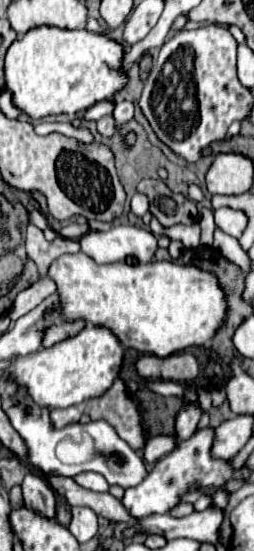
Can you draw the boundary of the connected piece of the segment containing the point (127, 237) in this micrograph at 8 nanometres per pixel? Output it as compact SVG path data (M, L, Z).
M111 226L107 232L87 232L79 240L81 250L97 264L109 264L135 256L141 264L151 262L157 250L157 238L149 230L135 226Z

